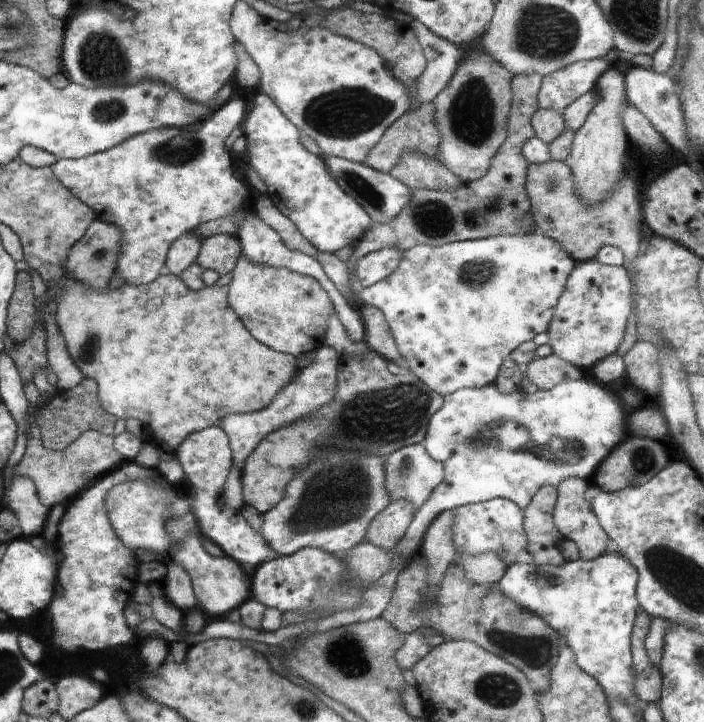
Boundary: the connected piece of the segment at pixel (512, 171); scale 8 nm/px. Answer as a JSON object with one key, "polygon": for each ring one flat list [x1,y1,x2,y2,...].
{"polygon":[[514,76,512,81,513,106,508,121,508,139,504,146,493,158,489,173,482,176,481,180,464,181,458,190,429,190,410,189,410,202,406,208,390,222,372,222,369,232,358,243,354,244,357,249,348,261,348,271,352,280,356,282,354,265,362,256,382,250,382,248,398,248,401,251,408,250,418,244,429,246,441,246,442,244,478,240,492,236,520,236,520,234,532,234,537,232,529,209,529,198,526,191,526,178,528,176,529,163,522,155,522,146,526,140,535,137,531,119,538,108,538,94,541,88,540,76]]}

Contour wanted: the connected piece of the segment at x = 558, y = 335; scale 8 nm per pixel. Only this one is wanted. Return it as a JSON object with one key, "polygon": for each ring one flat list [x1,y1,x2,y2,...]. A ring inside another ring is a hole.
{"polygon":[[595,259,578,261,576,264,578,268,574,268,574,276,570,276,568,287,549,325,547,344,555,356,587,371,594,362,604,360,618,350,632,310,632,298,624,268,602,266]]}

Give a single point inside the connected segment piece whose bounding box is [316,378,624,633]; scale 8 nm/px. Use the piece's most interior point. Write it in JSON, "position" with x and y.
{"position":[492,444]}

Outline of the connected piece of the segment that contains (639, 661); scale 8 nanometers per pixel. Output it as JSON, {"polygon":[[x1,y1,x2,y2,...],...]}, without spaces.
{"polygon":[[639,610,636,627,632,635,633,669,636,670,636,690,638,700,644,706,659,702,662,696,662,672,656,668,646,652,645,639,651,617,648,612]]}

